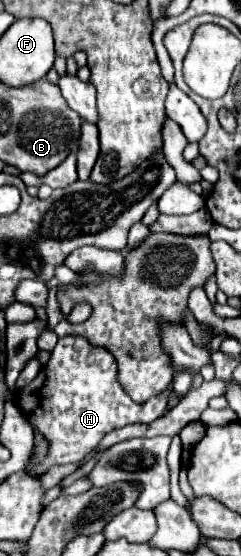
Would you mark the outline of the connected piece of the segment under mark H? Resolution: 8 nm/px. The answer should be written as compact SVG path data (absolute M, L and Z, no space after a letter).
M62 336L48 364L40 370L36 380L16 394L16 404L28 422L50 440L50 454L42 468L36 470L40 476L52 464L70 464L82 460L98 442L112 430L128 424L150 424L166 412L166 402L172 392L172 384L160 396L144 404L136 404L120 388L118 364L112 352L104 346L94 346L84 336Z

